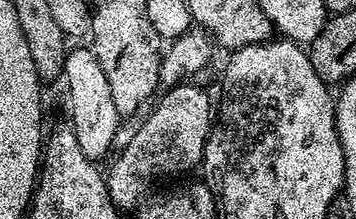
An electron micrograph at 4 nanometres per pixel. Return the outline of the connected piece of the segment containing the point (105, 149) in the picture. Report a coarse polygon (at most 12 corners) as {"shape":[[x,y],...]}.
{"shape":[[89,46],[66,56],[64,84],[81,149],[101,161],[120,116]]}

